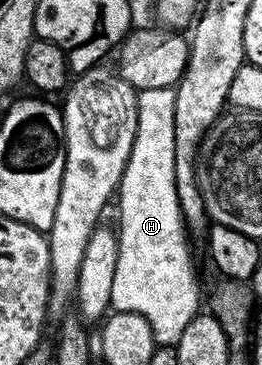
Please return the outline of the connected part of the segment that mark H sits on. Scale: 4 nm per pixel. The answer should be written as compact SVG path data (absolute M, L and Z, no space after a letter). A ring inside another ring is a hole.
M174 88L145 89L138 93L136 140L117 196L123 262L125 266L133 264L133 279L126 274L120 277L120 287L127 289L129 294L118 295L115 306L118 311L132 310L145 317L159 346L175 346L185 326L200 311L199 288L187 244L189 238L176 194L174 105ZM145 251L149 254L149 266L141 268ZM139 290L146 290L143 296Z

